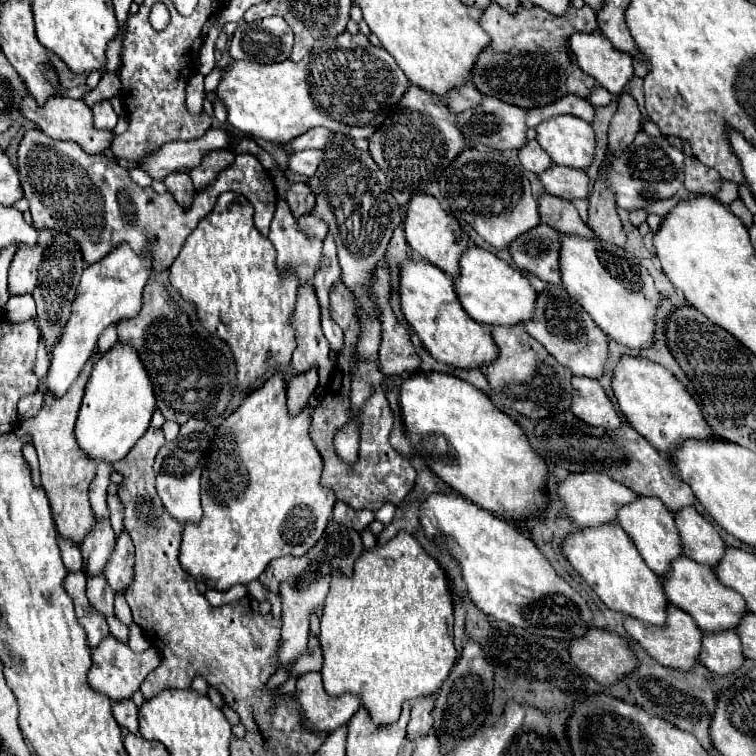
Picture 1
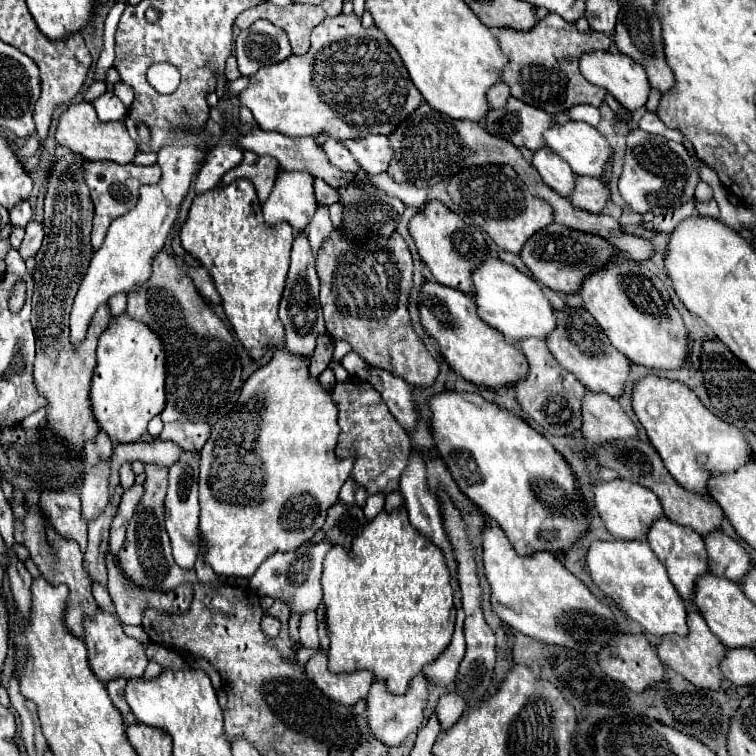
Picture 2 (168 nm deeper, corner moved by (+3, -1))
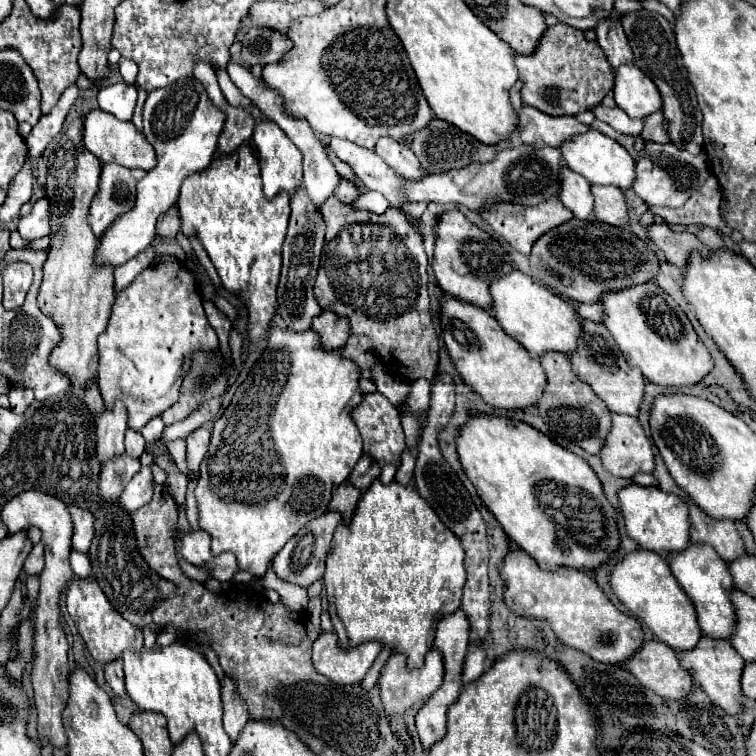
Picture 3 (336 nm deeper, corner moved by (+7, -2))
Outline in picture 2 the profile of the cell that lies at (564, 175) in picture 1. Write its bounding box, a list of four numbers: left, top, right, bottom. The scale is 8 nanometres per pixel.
[570,177,610,213]

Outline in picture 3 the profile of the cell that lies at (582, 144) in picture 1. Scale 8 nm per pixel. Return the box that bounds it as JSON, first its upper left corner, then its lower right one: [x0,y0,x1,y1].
[562,128,636,190]

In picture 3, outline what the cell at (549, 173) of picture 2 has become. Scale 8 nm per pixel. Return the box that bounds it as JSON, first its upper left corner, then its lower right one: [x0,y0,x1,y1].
[560,168,594,220]

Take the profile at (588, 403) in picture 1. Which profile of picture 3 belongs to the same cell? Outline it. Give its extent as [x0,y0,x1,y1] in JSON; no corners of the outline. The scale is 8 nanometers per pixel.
[600,414,654,478]

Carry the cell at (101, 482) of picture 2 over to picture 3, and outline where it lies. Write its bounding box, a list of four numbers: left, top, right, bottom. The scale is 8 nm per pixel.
[96,400,128,464]

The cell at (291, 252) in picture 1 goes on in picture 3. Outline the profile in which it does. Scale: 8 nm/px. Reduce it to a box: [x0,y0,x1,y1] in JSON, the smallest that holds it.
[252,120,302,198]

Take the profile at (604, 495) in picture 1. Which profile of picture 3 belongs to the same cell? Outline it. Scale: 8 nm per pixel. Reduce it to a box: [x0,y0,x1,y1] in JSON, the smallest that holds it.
[618,484,690,556]

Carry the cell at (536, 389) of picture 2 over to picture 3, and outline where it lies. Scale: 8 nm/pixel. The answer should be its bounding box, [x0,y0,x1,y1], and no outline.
[538,352,612,454]

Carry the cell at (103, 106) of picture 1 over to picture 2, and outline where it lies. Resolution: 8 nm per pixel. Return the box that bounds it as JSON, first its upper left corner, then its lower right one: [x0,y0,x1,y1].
[92,93,126,121]

